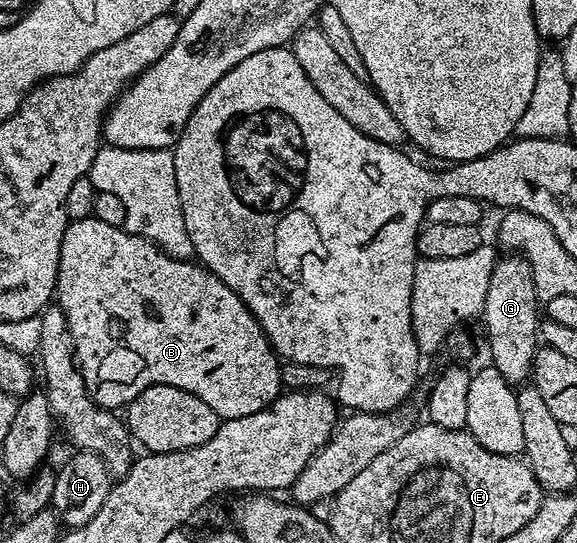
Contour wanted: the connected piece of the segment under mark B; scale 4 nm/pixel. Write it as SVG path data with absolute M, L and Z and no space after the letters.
M95 216L68 223L66 232L62 236L62 248L56 269L54 302L66 316L72 343L76 346L76 361L80 363L80 371L84 377L84 383L88 386L88 394L95 400L97 406L103 406L108 411L119 411L119 406L120 409L127 408L139 394L146 392L146 388L151 386L173 386L198 396L202 404L210 404L210 408L214 408L214 412L220 419L227 420L252 417L260 410L271 406L272 401L280 397L282 393L281 359L269 344L268 337L264 335L264 329L258 324L258 320L220 277L195 261L171 258L156 243L140 238L136 234L130 234L127 229L106 224Z

